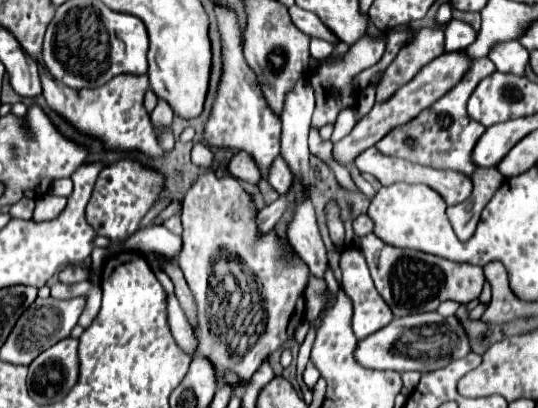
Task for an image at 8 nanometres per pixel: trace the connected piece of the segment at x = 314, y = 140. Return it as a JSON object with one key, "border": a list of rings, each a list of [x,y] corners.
{"border":[[[311,128],[311,132],[309,132],[309,148],[311,148],[311,154],[317,156],[319,160],[323,160],[327,166],[333,166],[333,164],[335,164],[333,158],[331,158],[331,156],[333,156],[333,154],[331,154],[333,144],[321,140],[321,138],[319,138],[319,132],[317,132],[315,128]]]}

